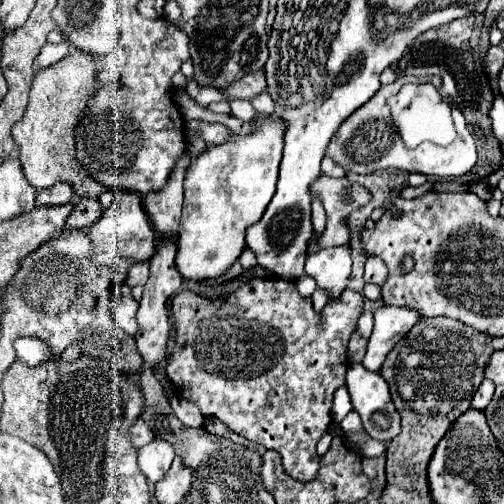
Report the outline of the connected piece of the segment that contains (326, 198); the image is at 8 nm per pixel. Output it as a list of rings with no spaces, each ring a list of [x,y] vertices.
[[[321,176],[321,180],[313,186],[313,194],[319,194],[323,200],[327,224],[321,236],[310,240],[307,254],[315,254],[317,250],[329,246],[351,246],[347,220],[355,210],[369,204],[373,194],[359,184],[345,184],[345,180],[329,180],[325,176]]]

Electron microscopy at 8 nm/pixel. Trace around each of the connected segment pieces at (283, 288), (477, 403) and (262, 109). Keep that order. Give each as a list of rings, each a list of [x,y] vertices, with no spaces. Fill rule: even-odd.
[[[251,278],[227,298],[217,300],[207,300],[191,290],[181,290],[173,296],[169,312],[173,316],[175,348],[165,364],[165,372],[177,392],[187,400],[229,400],[229,404],[213,404],[213,412],[203,414],[215,416],[247,440],[279,452],[291,478],[301,482],[313,480],[321,462],[315,446],[331,424],[333,392],[345,384],[345,372],[349,366],[347,342],[363,312],[363,296],[349,288],[343,290],[337,300],[325,304],[321,312],[323,326],[319,326],[311,298],[303,298],[297,292],[295,282],[283,278]]]
[[[483,380],[481,386],[473,392],[473,398],[471,398],[471,408],[477,408],[477,410],[483,410],[489,400],[493,398],[493,392],[495,392],[495,384],[491,380]]]
[[[261,92],[261,94],[257,94],[255,98],[251,98],[249,102],[253,104],[253,108],[259,112],[259,114],[271,114],[273,112],[273,102],[269,100],[271,96],[267,94],[267,92]]]

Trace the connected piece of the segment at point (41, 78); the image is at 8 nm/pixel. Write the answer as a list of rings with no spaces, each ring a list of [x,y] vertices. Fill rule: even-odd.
[[[71,50],[63,60],[39,70],[33,78],[29,104],[21,122],[13,126],[13,138],[21,148],[19,160],[23,164],[23,174],[27,182],[37,190],[51,188],[57,182],[69,184],[77,196],[87,198],[99,198],[99,194],[105,190],[91,176],[87,176],[87,172],[79,164],[75,164],[73,136],[69,136],[69,128],[73,128],[73,124],[77,122],[77,112],[81,112],[81,104],[85,104],[89,92],[93,92],[95,72],[97,70],[91,56]]]

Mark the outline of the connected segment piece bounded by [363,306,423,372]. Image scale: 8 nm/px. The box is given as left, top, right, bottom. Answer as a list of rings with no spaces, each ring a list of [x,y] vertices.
[[[381,306],[375,310],[375,326],[367,344],[363,366],[379,372],[393,346],[421,320],[421,312],[405,306]]]

